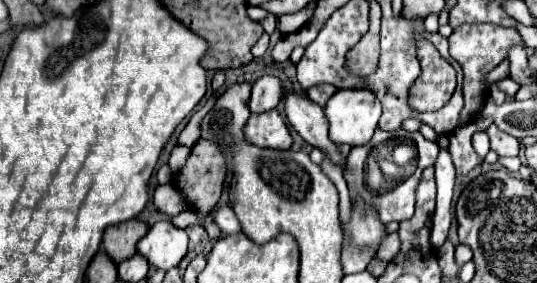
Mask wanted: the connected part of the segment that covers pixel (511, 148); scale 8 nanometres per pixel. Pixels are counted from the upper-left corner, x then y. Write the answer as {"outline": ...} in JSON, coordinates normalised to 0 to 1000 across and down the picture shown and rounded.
{"outline":[[[924,438],[909,445],[909,481],[912,481],[912,516],[916,530],[927,544],[927,551],[965,551],[965,530],[968,530],[968,502],[950,481],[950,473],[939,473]]]}

